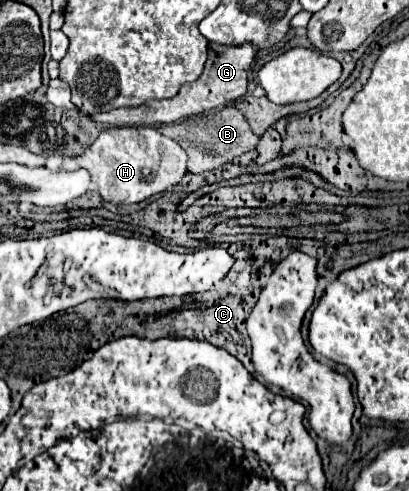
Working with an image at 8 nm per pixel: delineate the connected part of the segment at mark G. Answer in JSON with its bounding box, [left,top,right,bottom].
[90,44,256,126]

